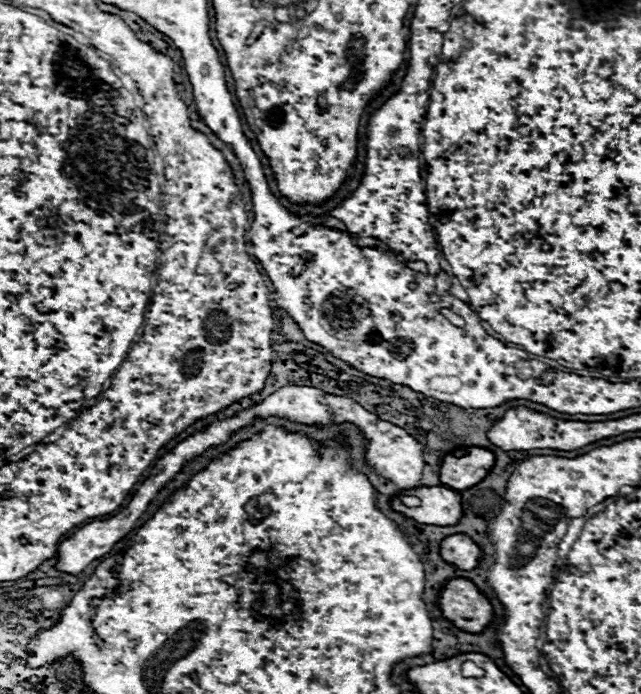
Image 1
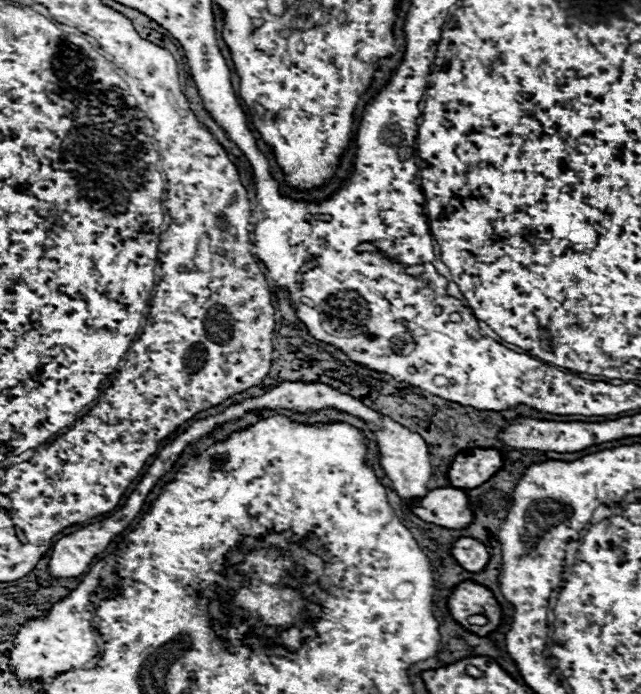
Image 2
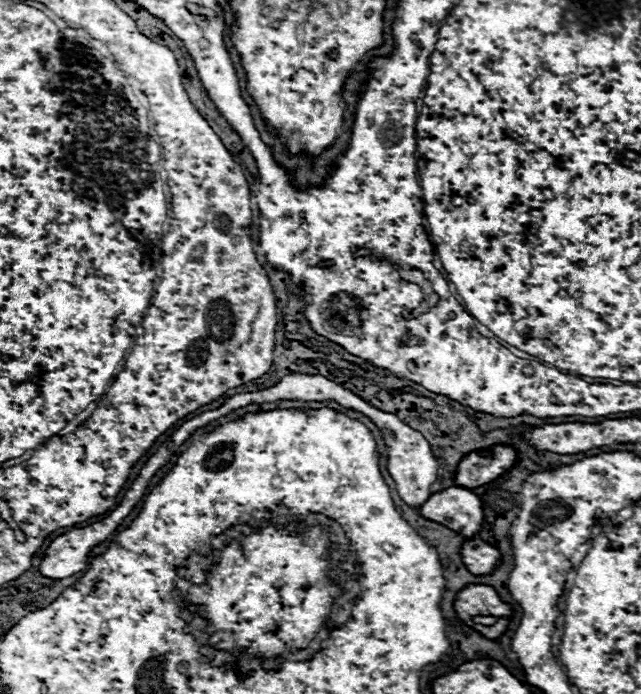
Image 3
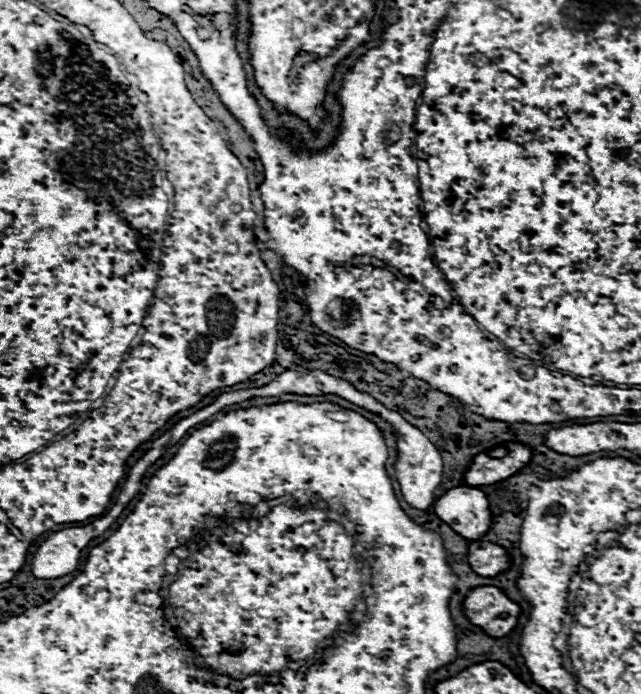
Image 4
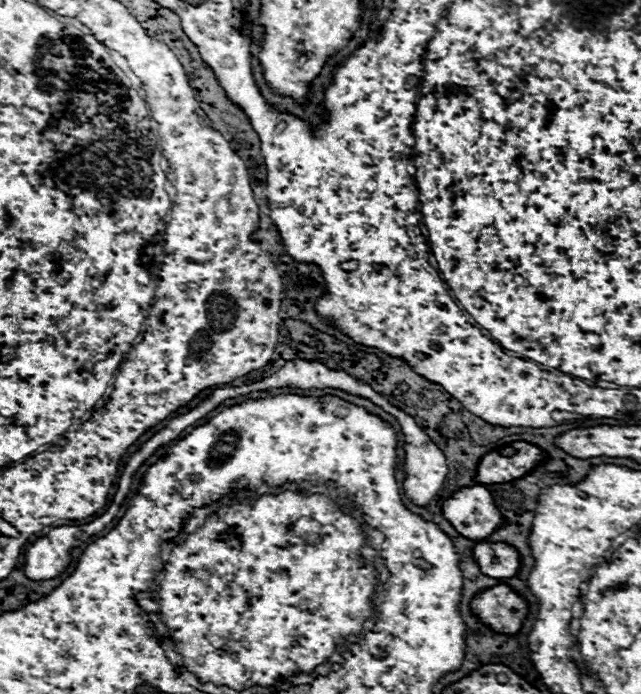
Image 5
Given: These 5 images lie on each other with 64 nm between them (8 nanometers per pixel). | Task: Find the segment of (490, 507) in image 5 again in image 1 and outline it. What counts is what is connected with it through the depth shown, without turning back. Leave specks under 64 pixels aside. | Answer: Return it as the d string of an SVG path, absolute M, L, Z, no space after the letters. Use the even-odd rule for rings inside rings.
M422 486L418 490L408 490L408 494L418 496L422 506L408 508L398 500L392 500L392 508L402 512L416 522L432 522L436 526L454 526L464 516L462 512L462 496L460 492L446 488L446 486Z

